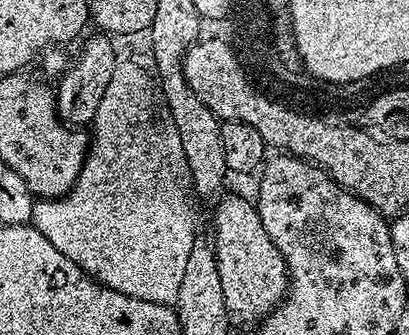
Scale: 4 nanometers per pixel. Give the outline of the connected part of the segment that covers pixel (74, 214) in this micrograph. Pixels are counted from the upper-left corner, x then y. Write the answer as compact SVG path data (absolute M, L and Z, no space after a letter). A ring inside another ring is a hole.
M117 60L114 75L110 75L110 83L106 87L106 95L102 95L102 103L98 103L96 117L90 126L88 157L84 160L84 167L76 180L76 186L65 197L37 200L32 207L31 224L35 225L38 231L42 231L42 235L46 235L46 239L50 239L50 243L54 243L54 247L58 247L58 251L62 251L62 255L66 255L66 259L74 259L74 263L78 263L78 267L85 269L95 281L101 281L102 284L114 291L122 291L122 295L130 295L134 299L146 299L150 303L163 305L166 301L164 293L174 295L178 291L182 291L186 259L190 259L190 247L194 247L198 229L196 229L196 213L192 210L192 201L194 202L193 194L190 192L192 178L188 172L188 163L186 155L182 151L180 136L174 126L163 116L161 116L162 118L156 117L155 111L152 110L156 105L156 97L158 101L153 78L151 81L144 74L144 69L138 62Z

